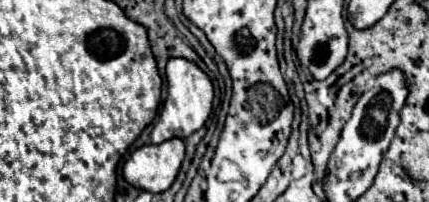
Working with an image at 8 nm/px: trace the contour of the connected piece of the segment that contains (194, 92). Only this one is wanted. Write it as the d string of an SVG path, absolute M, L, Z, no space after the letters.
M182 57L170 59L166 65L166 79L168 79L168 97L162 105L160 119L152 129L152 135L150 135L152 143L162 143L172 137L186 139L188 135L192 135L194 131L198 131L206 123L206 119L212 111L212 99L214 99L212 81L192 61L182 59Z

